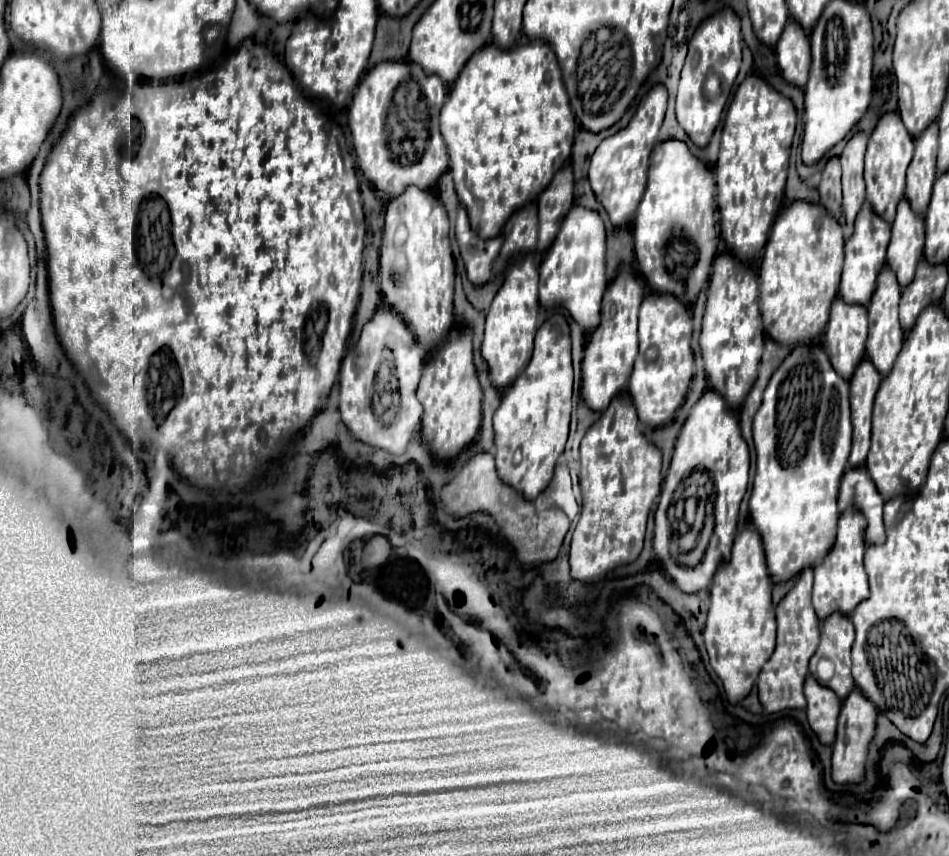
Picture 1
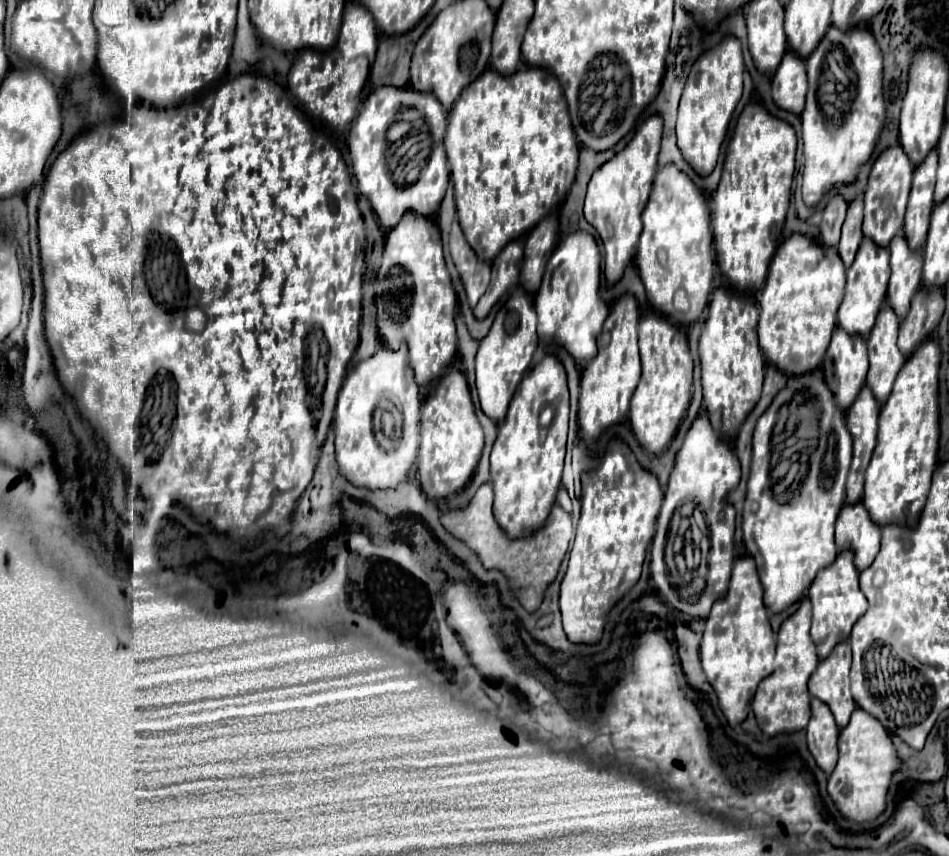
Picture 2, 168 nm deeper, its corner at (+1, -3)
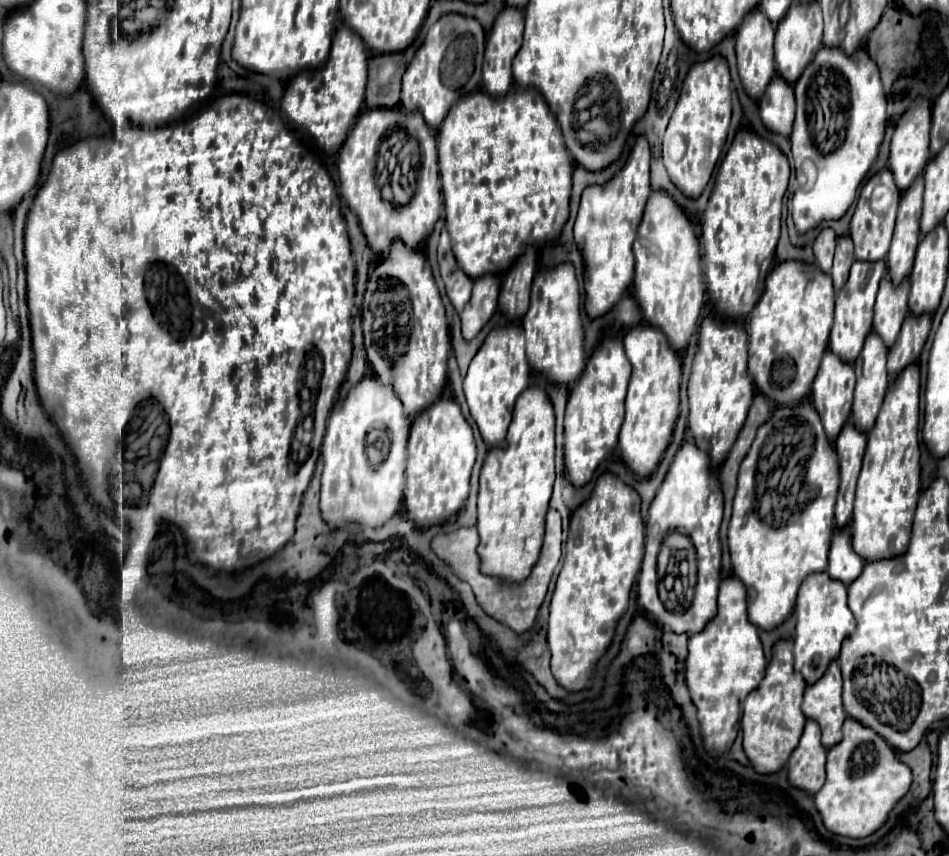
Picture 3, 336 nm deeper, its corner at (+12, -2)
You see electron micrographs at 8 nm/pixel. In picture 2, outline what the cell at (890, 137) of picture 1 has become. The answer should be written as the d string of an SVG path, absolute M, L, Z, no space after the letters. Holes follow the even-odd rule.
M901 146L887 148L873 164L869 174L869 184L865 192L865 218L863 218L863 236L873 240L877 246L887 248L889 242L903 230L903 216L907 206L907 196L911 190L915 166L909 162ZM887 204L891 204L887 208Z

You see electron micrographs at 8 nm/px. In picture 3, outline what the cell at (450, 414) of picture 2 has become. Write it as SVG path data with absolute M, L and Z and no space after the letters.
M438 399L430 409L424 409L412 423L410 439L408 439L408 467L406 467L406 491L404 505L408 517L418 527L430 527L444 523L450 515L458 513L468 497L468 481L476 461L476 443L472 435L472 427L466 423L460 413L460 405L454 399Z

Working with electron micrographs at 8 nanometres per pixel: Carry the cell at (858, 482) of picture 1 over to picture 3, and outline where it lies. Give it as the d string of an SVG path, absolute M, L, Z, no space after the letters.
M850 525L846 529L834 529L832 545L828 553L828 573L832 579L850 585L864 567L864 559L852 549L852 531Z

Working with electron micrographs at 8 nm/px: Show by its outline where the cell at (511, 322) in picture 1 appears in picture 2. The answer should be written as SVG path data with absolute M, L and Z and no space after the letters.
M517 290L511 296L511 300L497 312L489 334L479 344L479 352L477 352L477 358L475 358L475 364L477 364L477 392L479 392L481 410L491 420L495 420L495 424L505 420L509 402L515 396L523 376L529 370L533 352L537 348L535 326L537 326L537 314L533 310L533 304L531 304L531 300L525 292Z

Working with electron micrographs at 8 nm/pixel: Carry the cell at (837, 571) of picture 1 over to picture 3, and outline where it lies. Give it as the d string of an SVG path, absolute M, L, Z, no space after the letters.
M826 571L812 573L800 585L796 601L796 635L794 635L794 667L806 679L806 683L818 681L828 663L838 657L842 639L848 637L856 627L854 615L846 603L846 585L832 579Z

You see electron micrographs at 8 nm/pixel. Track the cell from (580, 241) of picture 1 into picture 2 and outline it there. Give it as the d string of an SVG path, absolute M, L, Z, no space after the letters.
M573 232L555 248L551 260L547 262L543 284L535 294L535 312L539 316L539 326L537 326L539 338L545 344L557 342L559 346L563 346L577 364L585 364L597 356L597 336L609 314L607 304L599 298L599 278L601 278L601 256L597 242L593 240L593 236L585 232Z

